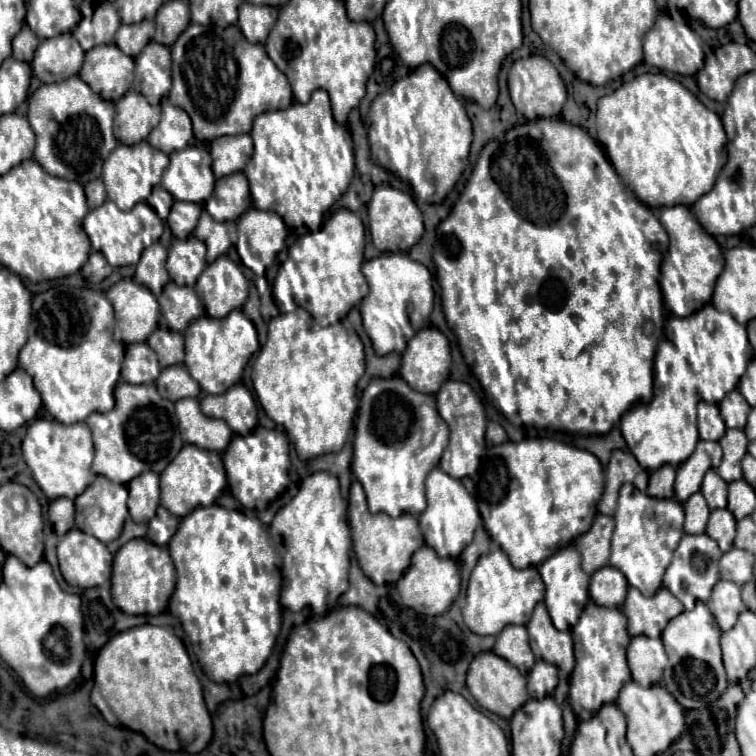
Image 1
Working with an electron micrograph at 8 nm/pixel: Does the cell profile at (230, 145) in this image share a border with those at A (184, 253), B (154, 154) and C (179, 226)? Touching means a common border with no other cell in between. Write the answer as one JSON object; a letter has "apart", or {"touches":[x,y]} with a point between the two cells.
{"A":"apart","B":"apart","C":"apart"}

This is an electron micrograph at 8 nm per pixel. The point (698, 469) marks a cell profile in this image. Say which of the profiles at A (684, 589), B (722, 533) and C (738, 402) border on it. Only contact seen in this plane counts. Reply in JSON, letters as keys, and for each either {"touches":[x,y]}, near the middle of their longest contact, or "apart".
{"A":"apart","B":"apart","C":"apart"}

